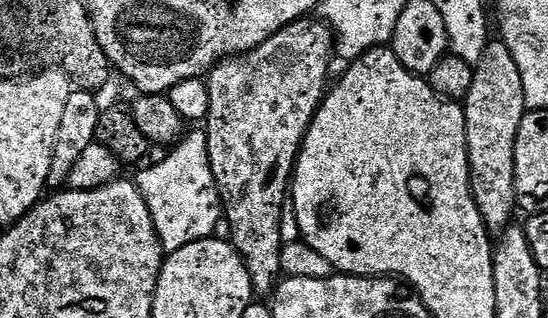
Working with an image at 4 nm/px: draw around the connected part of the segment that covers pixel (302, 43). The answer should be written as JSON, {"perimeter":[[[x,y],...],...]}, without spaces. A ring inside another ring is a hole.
{"perimeter":[[[304,18],[287,25],[254,49],[253,64],[257,64],[257,68],[253,68],[253,92],[244,92],[236,101],[227,95],[210,95],[209,112],[203,121],[205,148],[220,194],[223,218],[229,226],[227,236],[241,256],[252,280],[254,295],[259,298],[270,297],[281,278],[283,240],[278,208],[281,191],[284,193],[288,189],[301,144],[327,92],[325,79],[329,76],[329,56],[331,58],[334,39],[324,23],[312,24],[311,21]]]}

